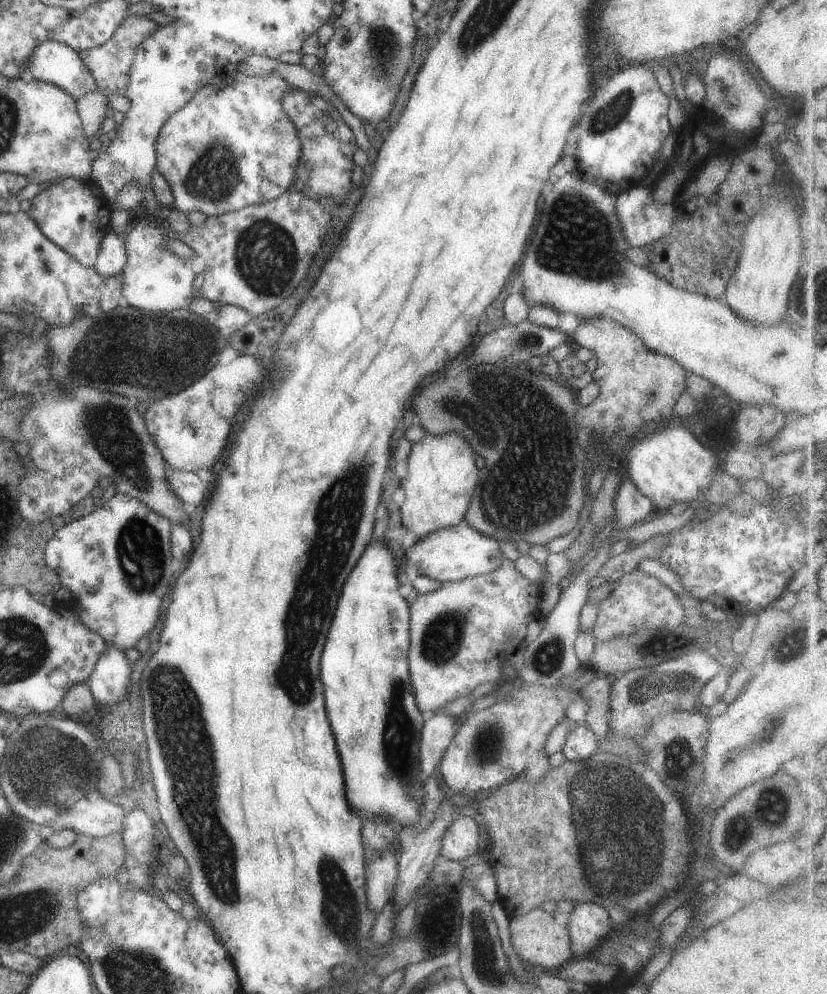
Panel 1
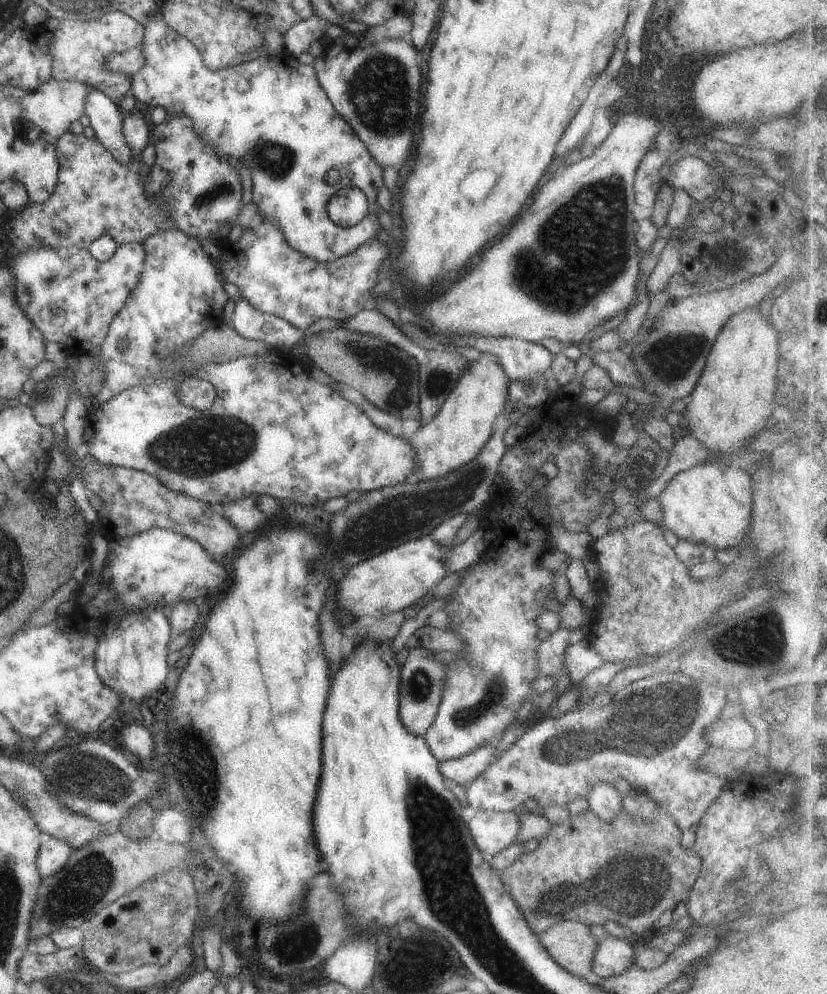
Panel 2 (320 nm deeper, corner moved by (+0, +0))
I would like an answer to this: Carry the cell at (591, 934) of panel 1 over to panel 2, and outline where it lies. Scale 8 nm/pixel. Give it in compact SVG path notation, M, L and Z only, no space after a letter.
M602 936L596 940L591 972L599 978L618 975L633 965L634 954L631 938Z

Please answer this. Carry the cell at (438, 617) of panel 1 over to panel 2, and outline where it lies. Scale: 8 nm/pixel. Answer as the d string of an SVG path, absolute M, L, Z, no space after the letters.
M421 648L409 650L407 657L399 669L399 684L397 698L397 716L400 725L416 737L422 737L423 733L433 722L438 704L440 690L443 682L443 664L435 662L429 656L431 651Z

